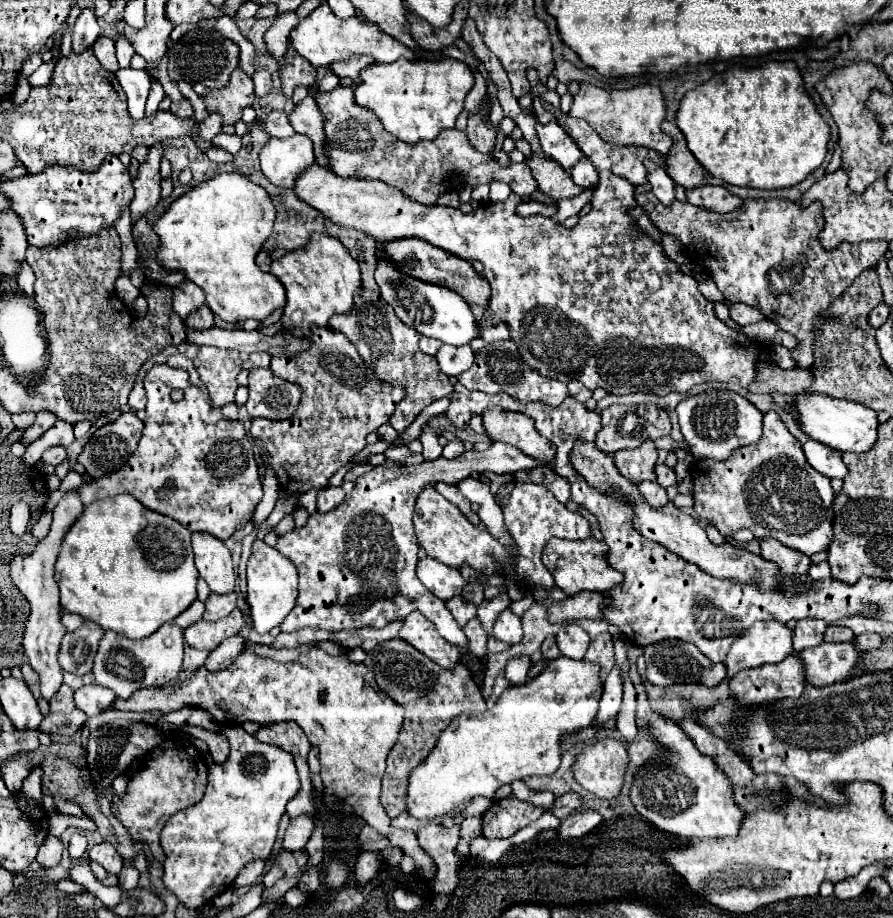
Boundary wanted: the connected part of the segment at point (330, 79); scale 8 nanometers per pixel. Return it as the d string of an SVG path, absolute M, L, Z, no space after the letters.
M330 69L326 72L325 77L319 83L319 90L321 92L329 92L331 89L334 89L340 83L340 79L336 76Z

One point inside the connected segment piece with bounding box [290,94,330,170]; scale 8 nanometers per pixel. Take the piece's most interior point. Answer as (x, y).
(306, 118)

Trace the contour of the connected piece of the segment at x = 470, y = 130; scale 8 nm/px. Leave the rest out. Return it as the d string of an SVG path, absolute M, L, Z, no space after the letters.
M480 108L474 116L468 118L468 128L466 128L466 136L470 140L470 144L486 154L486 156L492 156L492 150L494 150L494 142L496 142L496 132L486 128L484 122L482 122L482 116L486 114L484 108Z

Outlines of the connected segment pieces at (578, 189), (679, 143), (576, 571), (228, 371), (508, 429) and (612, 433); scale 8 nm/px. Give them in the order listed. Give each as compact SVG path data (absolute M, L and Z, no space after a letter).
M534 154L532 160L526 160L526 164L530 166L530 170L538 182L538 190L542 190L546 196L550 196L556 202L562 198L574 198L574 196L582 194L582 190L584 190L582 186L574 184L570 174L552 160L546 160L546 158Z
M664 120L662 124L662 130L674 140L670 152L666 154L666 170L670 174L670 178L684 186L686 190L688 188L696 188L696 186L702 186L704 184L704 168L700 166L700 162L694 158L694 154L688 150L686 146L686 138L684 134L680 132L680 128L668 120Z
M552 538L544 548L544 564L554 574L554 582L566 596L574 596L578 592L606 592L624 580L624 574L610 566L608 562L608 544L604 540L586 538L586 540L562 540Z
M182 342L178 346L164 348L164 352L180 352L194 362L200 380L210 388L210 400L214 406L222 408L224 404L234 402L234 392L238 388L236 376L242 370L242 360L236 350Z
M494 406L494 408L488 408L488 412L484 412L482 420L492 440L510 444L538 462L554 460L556 456L554 444L548 438L544 438L536 430L534 420L524 416L522 412L512 412L512 410Z
M612 404L602 410L602 430L598 432L596 446L606 454L614 454L622 448L638 448L646 440L658 440L670 434L670 418L664 410L656 408L656 404Z

